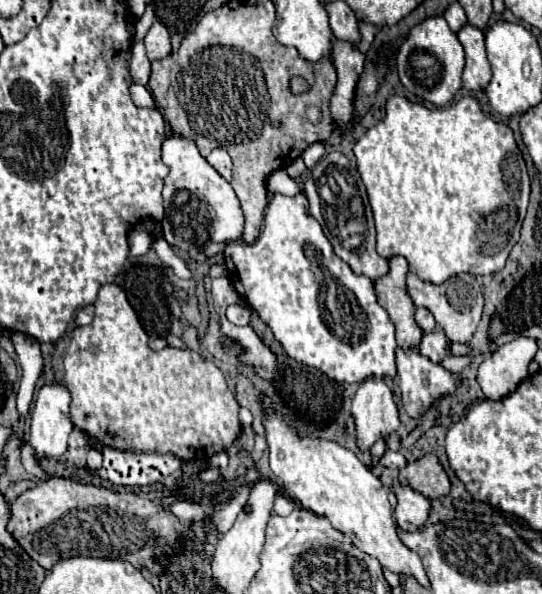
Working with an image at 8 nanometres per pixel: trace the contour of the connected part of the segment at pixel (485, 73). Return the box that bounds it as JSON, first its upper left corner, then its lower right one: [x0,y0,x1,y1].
[457,26,491,90]

